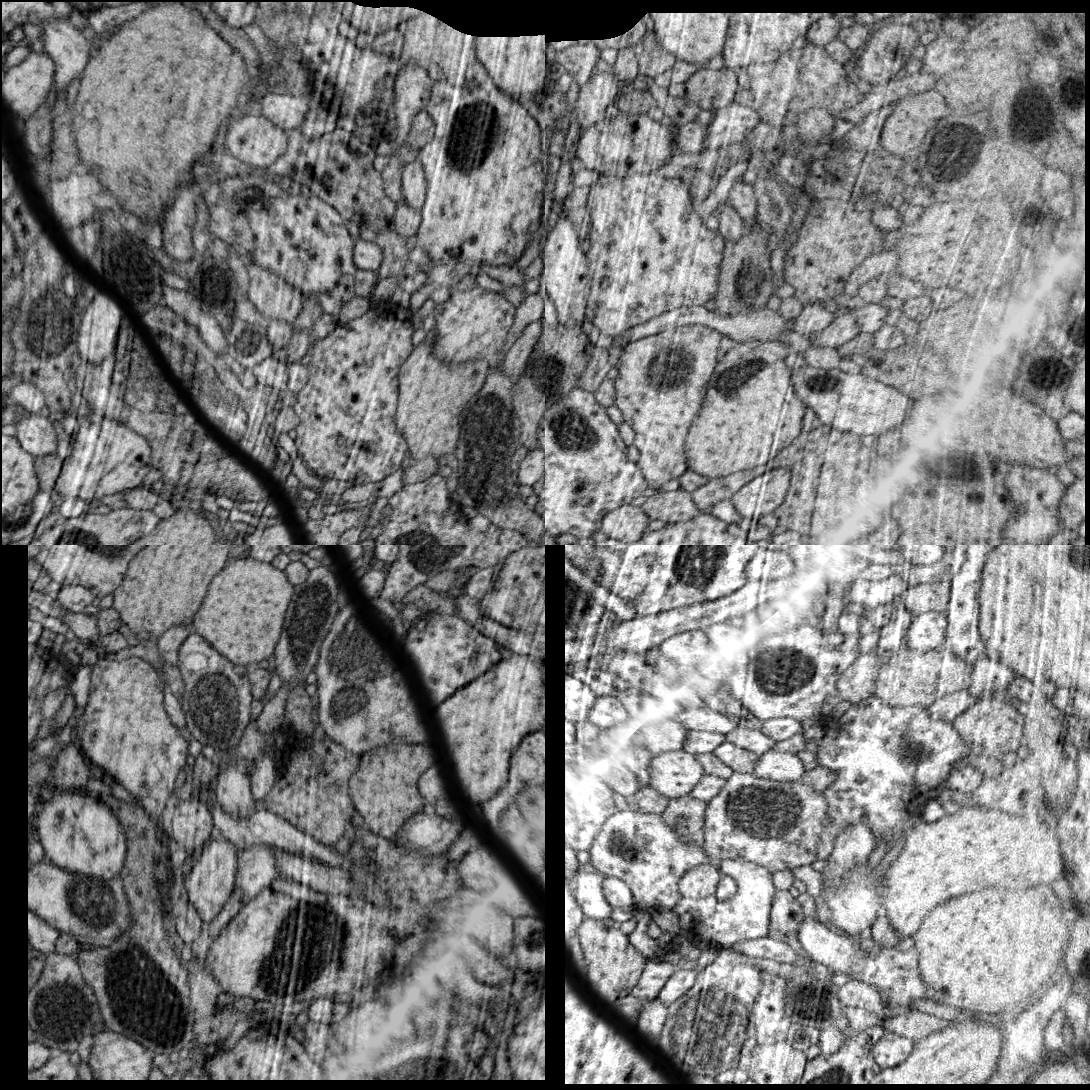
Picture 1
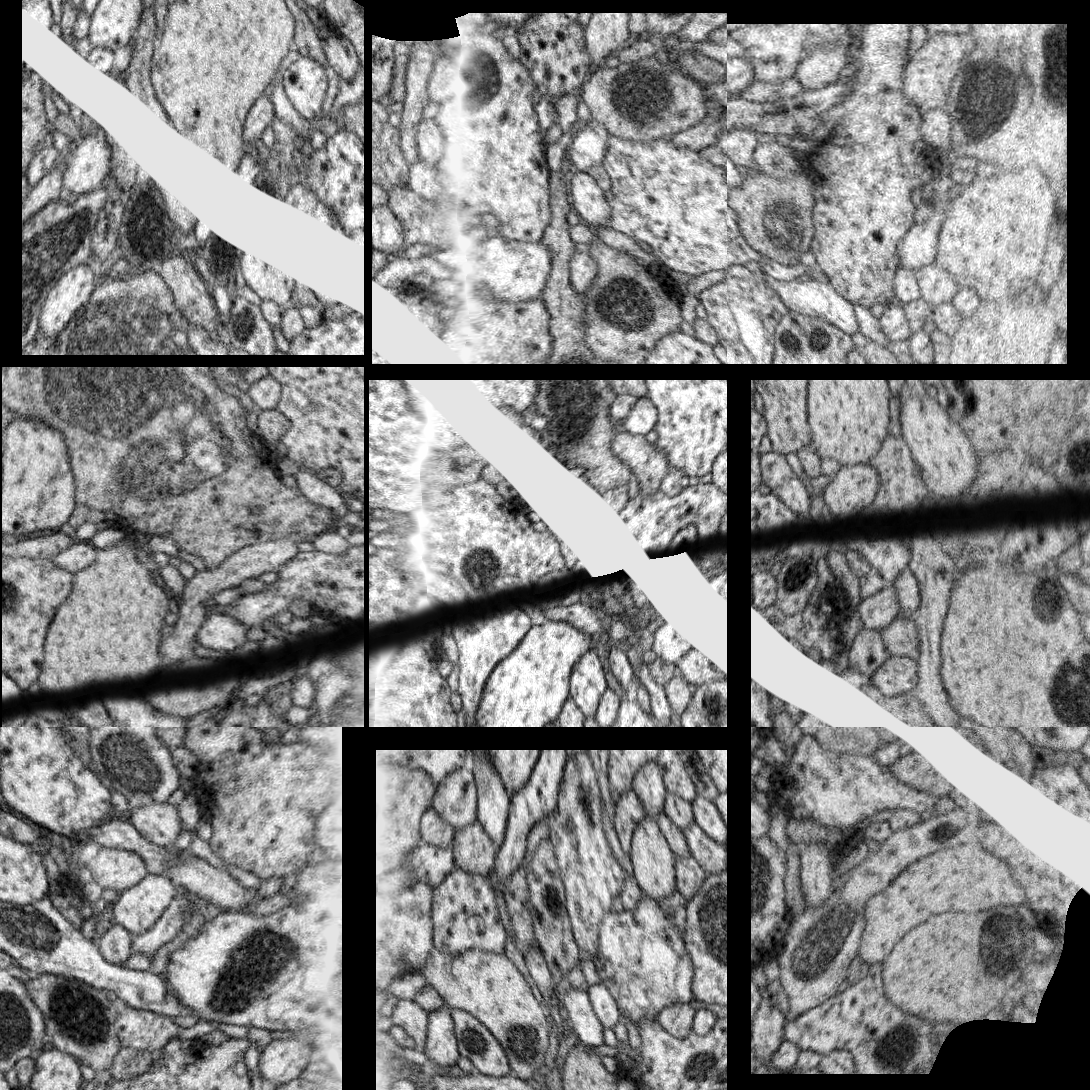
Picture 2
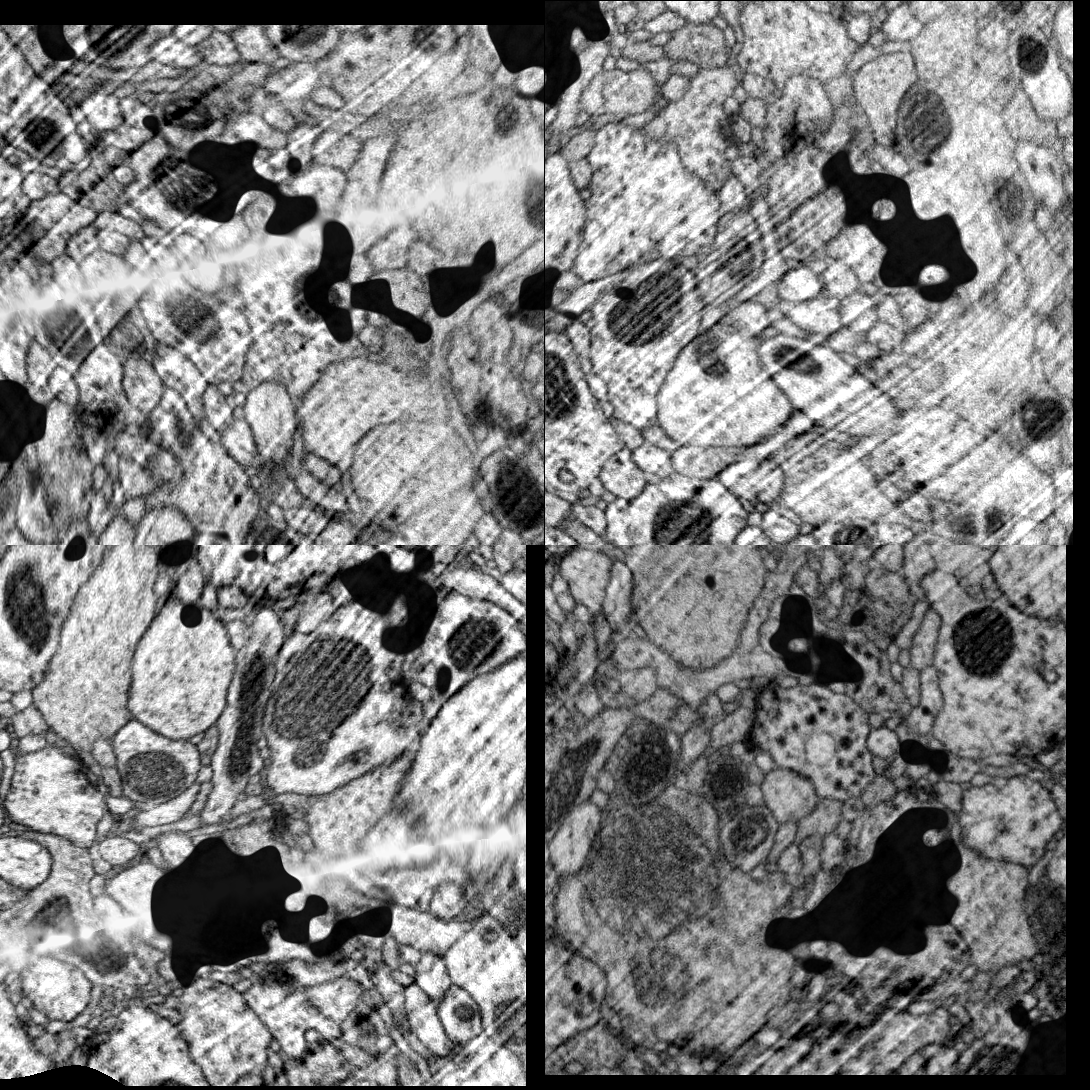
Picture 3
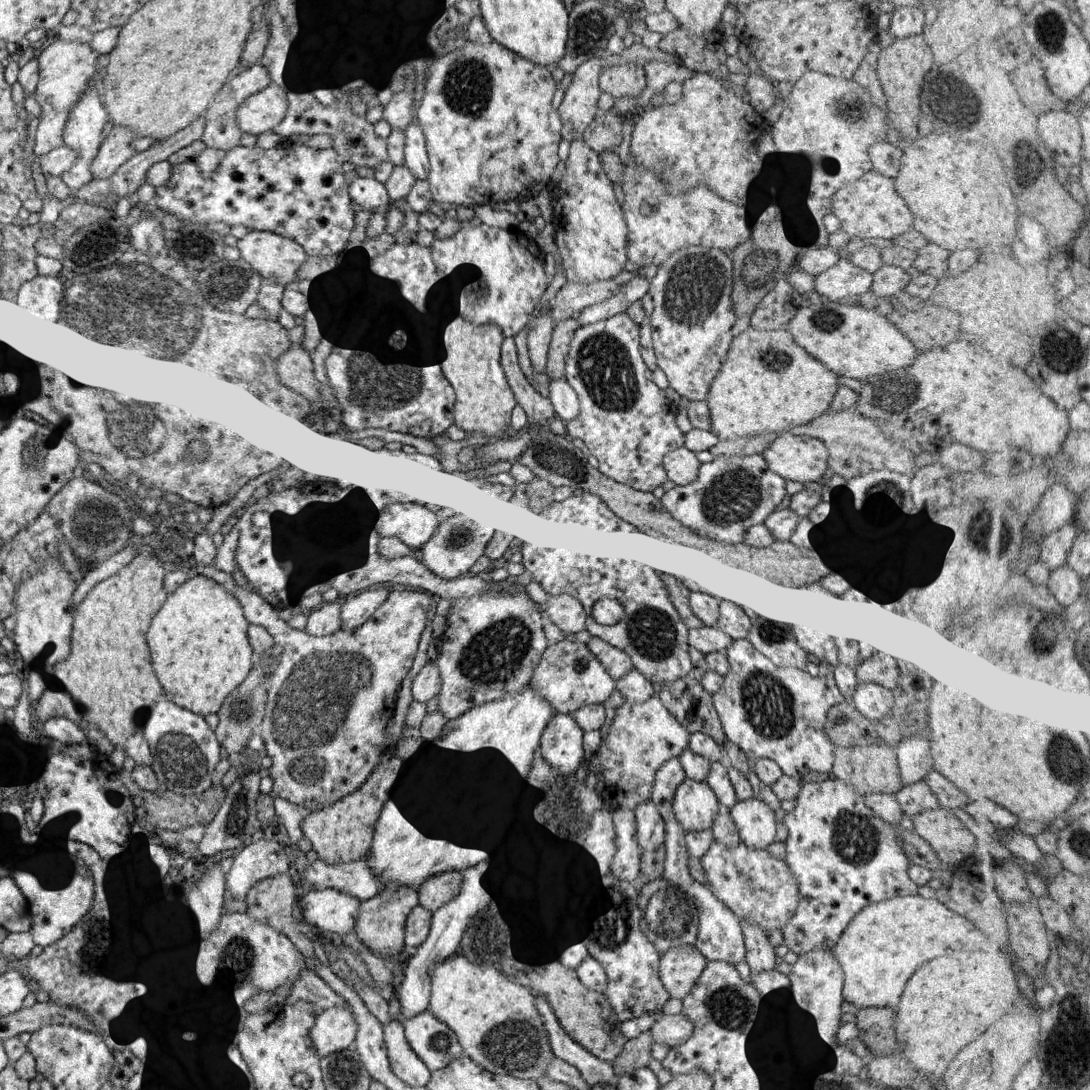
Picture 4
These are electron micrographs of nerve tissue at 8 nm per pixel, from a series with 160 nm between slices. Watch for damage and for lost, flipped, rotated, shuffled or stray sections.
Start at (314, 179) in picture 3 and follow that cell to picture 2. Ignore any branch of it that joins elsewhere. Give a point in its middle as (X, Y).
(898, 676)

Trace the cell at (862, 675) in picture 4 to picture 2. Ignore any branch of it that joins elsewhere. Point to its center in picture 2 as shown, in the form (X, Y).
(902, 637)

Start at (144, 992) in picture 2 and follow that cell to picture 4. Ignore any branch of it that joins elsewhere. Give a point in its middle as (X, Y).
(1, 902)

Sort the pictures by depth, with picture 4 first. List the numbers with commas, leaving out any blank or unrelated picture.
4, 3, 1, 2

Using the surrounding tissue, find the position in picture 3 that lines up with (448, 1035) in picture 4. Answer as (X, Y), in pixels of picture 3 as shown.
(468, 1007)

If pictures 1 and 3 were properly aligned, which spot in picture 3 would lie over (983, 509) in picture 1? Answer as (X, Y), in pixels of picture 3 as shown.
(439, 47)

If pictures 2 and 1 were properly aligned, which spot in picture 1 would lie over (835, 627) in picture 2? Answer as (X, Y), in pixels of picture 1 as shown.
(850, 615)

